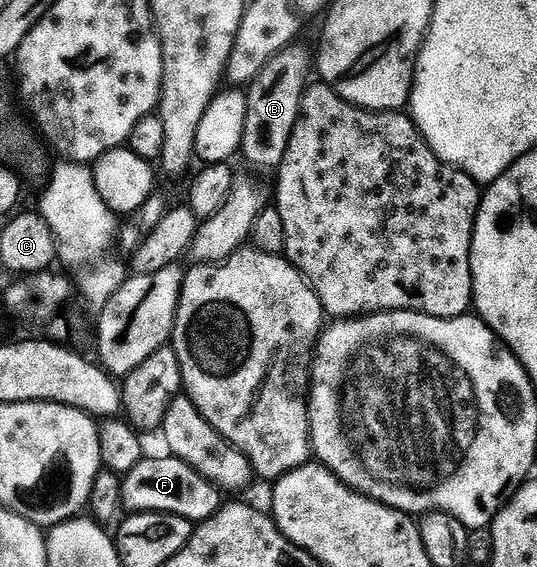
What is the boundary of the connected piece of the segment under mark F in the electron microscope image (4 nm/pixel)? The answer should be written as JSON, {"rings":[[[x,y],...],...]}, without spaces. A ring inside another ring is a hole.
{"rings":[[[145,457],[122,476],[122,510],[127,513],[180,515],[192,521],[202,521],[215,514],[221,506],[220,488],[204,475],[197,474],[188,463],[174,457],[166,458]]]}

